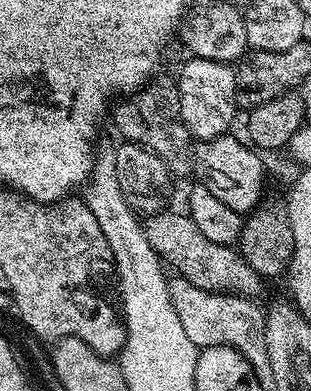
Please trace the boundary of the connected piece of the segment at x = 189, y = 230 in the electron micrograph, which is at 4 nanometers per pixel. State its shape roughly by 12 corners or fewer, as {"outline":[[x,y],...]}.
{"outline":[[175,211],[143,223],[149,245],[197,289],[258,300],[264,280],[234,246]]}

